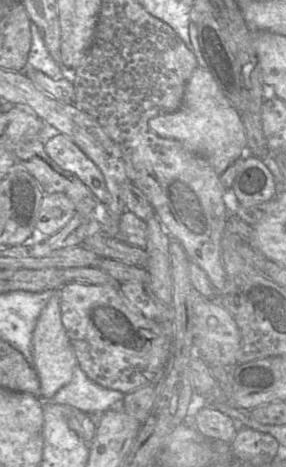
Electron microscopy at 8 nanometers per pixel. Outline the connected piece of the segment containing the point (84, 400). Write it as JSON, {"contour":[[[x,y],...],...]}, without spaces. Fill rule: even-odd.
{"contour":[[[76,366],[70,381],[59,389],[50,402],[74,407],[92,417],[98,417],[115,404],[121,404],[124,394],[103,388]]]}

